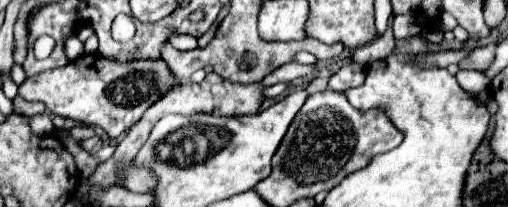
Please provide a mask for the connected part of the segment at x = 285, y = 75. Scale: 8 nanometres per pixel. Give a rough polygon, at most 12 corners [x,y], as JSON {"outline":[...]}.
{"outline":[[291,61],[263,79],[275,85],[311,73],[311,65]]}

